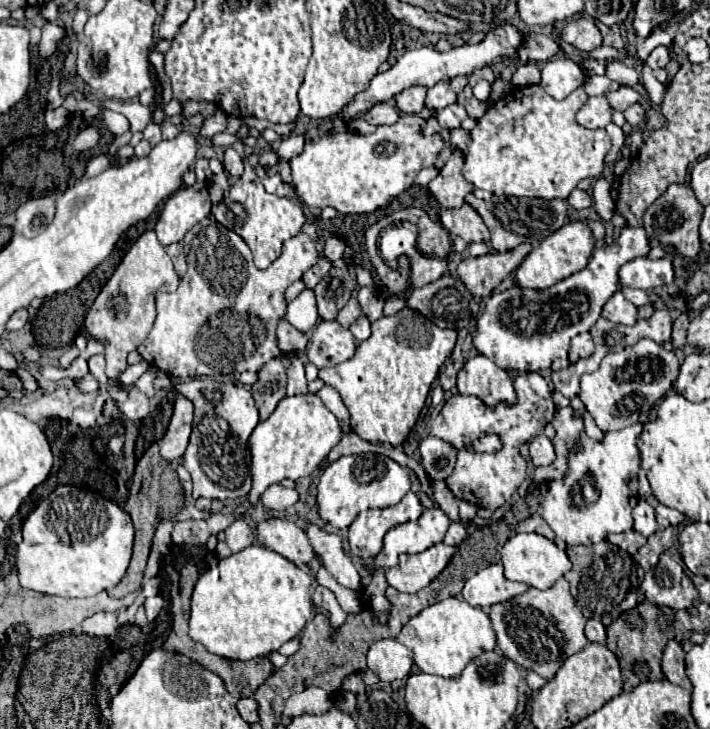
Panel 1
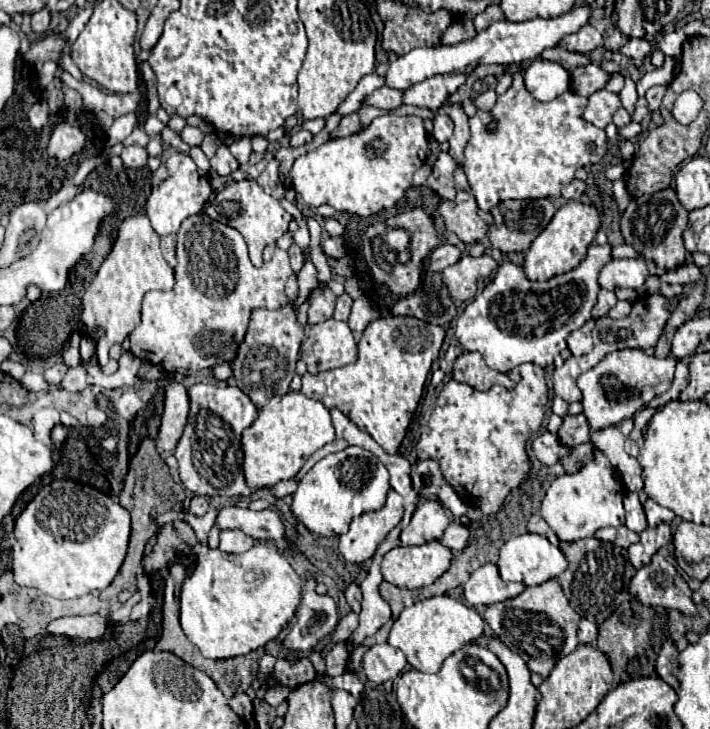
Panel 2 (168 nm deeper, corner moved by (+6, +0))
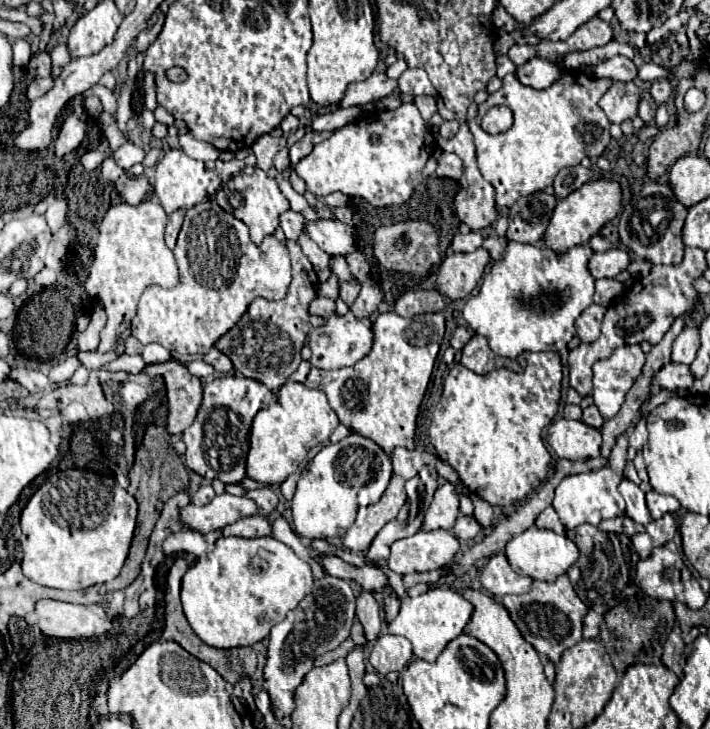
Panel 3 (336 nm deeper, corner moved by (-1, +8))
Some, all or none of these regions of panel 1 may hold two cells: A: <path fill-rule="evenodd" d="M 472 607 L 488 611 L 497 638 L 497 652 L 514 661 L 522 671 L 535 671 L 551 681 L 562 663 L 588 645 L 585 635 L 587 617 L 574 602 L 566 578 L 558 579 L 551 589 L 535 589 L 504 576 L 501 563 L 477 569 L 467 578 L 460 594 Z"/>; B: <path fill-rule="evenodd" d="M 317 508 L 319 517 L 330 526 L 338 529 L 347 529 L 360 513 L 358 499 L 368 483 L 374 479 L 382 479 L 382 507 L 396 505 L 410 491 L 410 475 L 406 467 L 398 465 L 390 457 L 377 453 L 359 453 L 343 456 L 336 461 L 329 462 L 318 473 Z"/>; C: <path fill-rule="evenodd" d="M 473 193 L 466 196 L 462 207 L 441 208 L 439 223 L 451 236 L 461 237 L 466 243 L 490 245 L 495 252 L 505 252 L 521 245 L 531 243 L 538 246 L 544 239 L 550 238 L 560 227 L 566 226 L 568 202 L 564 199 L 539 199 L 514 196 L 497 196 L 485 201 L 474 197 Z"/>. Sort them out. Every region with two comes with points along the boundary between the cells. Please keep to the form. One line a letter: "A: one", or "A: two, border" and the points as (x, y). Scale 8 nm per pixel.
A: two, border (529, 587), (524, 592), (502, 602), (492, 604), (486, 609)
B: one
C: two, border (465, 202), (476, 211), (485, 224), (490, 234), (489, 244)

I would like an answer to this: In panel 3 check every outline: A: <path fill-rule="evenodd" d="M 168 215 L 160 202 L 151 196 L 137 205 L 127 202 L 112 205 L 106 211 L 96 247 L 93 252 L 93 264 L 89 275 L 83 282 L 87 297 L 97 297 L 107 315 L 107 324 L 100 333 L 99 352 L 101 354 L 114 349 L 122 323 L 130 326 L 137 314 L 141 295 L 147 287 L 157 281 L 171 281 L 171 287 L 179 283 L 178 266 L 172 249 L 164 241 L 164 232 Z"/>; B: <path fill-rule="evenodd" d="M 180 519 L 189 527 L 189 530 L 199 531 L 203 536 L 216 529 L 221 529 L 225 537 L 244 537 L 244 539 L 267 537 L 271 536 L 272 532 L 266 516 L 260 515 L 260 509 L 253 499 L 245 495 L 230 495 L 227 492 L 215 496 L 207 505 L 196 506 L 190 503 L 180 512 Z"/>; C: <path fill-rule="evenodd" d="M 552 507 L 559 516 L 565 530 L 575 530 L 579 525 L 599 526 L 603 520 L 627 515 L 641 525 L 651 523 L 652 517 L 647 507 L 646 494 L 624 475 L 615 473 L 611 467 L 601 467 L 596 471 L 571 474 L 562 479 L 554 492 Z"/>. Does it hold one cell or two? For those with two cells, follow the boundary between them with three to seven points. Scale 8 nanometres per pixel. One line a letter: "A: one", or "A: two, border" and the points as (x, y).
A: one
B: two, border (259, 515), (239, 518), (227, 524), (222, 530)
C: two, border (624, 478), (618, 485), (618, 491), (625, 503), (626, 514)

